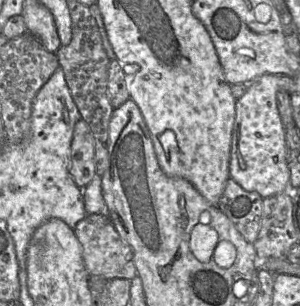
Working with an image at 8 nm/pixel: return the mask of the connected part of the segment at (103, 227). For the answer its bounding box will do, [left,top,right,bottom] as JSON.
[74,213,137,280]

